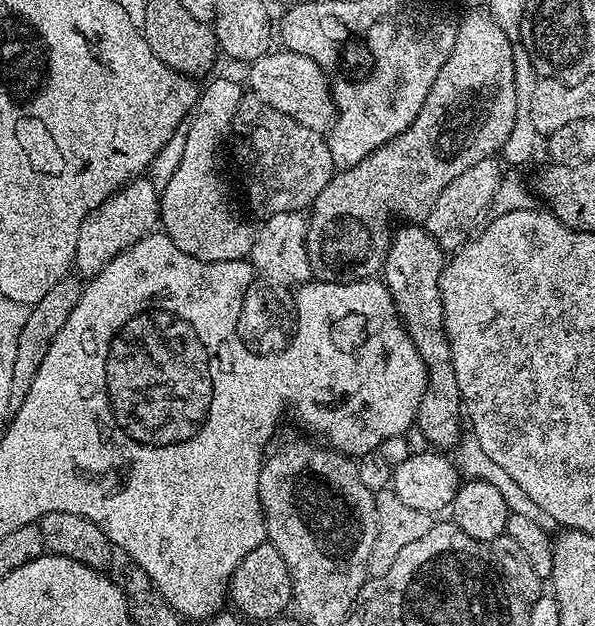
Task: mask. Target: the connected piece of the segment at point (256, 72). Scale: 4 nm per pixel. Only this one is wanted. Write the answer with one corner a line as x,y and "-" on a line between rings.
278,48
249,63
248,70
250,86
261,105
270,106
276,112
284,112
284,116
292,116
292,120
304,124
304,128
326,132
334,125
336,111
332,82
320,64
316,64
316,60
308,60
308,56

